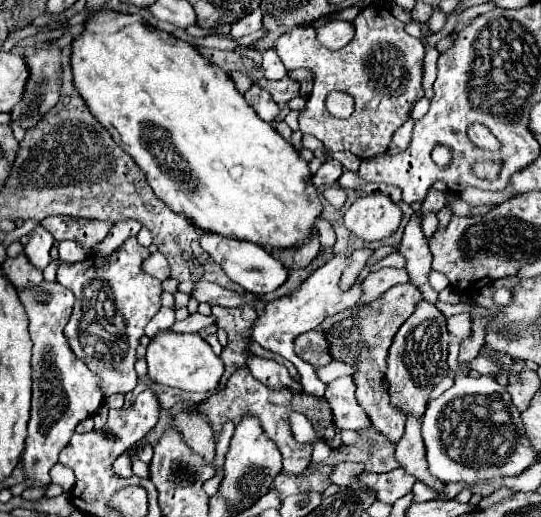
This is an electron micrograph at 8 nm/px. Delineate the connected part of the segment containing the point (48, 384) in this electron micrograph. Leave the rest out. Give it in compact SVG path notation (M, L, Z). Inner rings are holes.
M43 282L39 288L41 290L33 294L19 292L19 298L31 322L29 332L33 340L33 402L31 420L27 426L29 434L23 452L23 468L33 486L45 486L51 482L49 470L53 464L57 464L57 456L67 446L69 438L75 432L75 426L81 420L93 416L105 398L99 386L101 378L95 376L81 360L77 360L77 356L73 356L63 336L63 328L69 322L73 308L73 292L59 282ZM37 294L47 294L49 300L39 302L35 298Z

